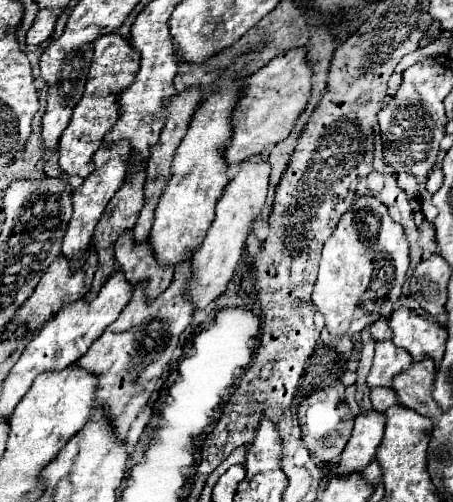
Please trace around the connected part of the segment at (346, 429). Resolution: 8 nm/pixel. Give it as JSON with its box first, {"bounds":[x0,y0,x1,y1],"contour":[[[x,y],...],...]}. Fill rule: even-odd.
{"bounds":[298,377,354,463],"contour":[[[334,377],[334,381],[328,387],[322,387],[314,395],[304,397],[300,407],[298,407],[302,439],[308,445],[310,453],[316,455],[320,461],[338,463],[340,453],[344,451],[344,447],[346,447],[346,443],[350,439],[350,431],[352,431],[354,421],[352,421],[350,409],[340,405],[340,403],[344,403],[344,391],[346,391],[346,387],[340,381],[340,377]]]}

